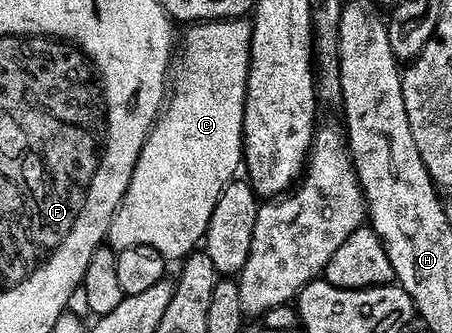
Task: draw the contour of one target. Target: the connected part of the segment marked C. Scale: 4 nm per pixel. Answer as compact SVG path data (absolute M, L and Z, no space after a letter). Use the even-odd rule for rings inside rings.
M227 18L194 22L187 27L190 29L183 40L181 37L180 55L172 68L172 95L165 101L164 111L154 121L140 150L128 190L110 223L109 247L121 250L128 246L152 246L167 261L178 262L195 251L194 243L205 237L216 198L239 175L243 163L242 123L250 69L251 25L246 18Z

